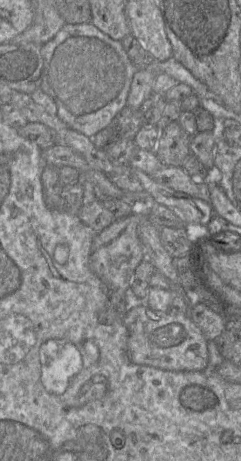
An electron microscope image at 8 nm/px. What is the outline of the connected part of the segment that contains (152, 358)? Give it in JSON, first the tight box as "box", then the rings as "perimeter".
{"box":[124,303,208,371],"perimeter":[[[144,303],[131,305],[124,314],[128,355],[138,365],[168,371],[204,371],[208,367],[208,340],[188,315],[156,312]]]}

